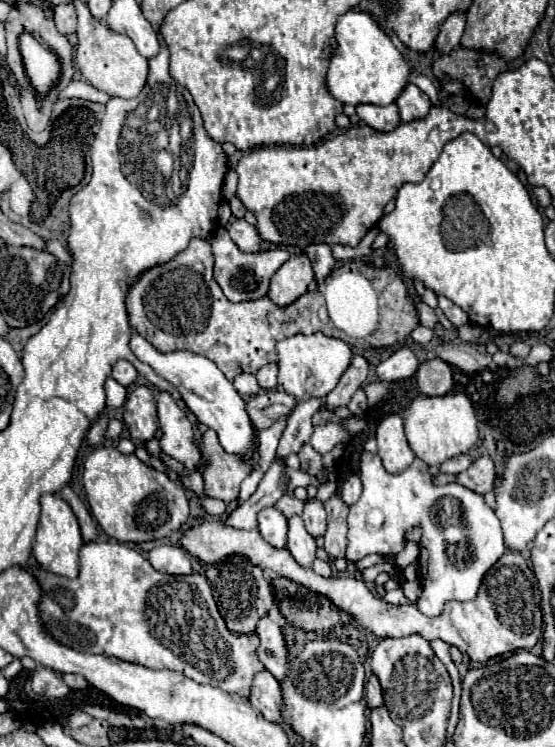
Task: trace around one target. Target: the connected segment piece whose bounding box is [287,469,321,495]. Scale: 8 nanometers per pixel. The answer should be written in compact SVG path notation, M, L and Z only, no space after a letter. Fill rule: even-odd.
M287 469L287 473L289 473L289 477L291 477L291 481L289 481L289 491L287 491L289 495L293 495L293 489L295 489L295 487L311 487L311 485L319 487L319 485L321 485L315 475L309 475L309 473L303 473L303 471L293 471L293 469Z

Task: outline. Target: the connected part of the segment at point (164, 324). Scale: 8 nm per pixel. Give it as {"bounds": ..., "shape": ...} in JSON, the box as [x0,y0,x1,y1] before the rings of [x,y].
{"bounds":[127,237,347,381],"shape":[[[193,237],[189,247],[175,255],[175,259],[143,271],[127,291],[127,315],[131,327],[145,337],[157,351],[191,351],[211,359],[221,373],[233,381],[241,373],[257,373],[263,365],[277,361],[275,345],[293,335],[323,333],[347,341],[347,335],[319,319],[313,307],[317,293],[305,293],[287,307],[277,307],[269,297],[257,301],[233,303],[225,299],[221,287],[213,277],[211,243]]]}

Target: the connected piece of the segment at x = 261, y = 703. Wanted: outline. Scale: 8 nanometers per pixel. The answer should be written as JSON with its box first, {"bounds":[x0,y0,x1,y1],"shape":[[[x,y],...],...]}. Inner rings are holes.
{"bounds":[249,671,283,723],"shape":[[[261,671],[255,675],[249,701],[253,703],[253,707],[257,707],[263,713],[263,717],[267,721],[275,721],[275,723],[283,721],[281,685],[279,685],[279,681],[273,679],[273,675],[269,671]]]}

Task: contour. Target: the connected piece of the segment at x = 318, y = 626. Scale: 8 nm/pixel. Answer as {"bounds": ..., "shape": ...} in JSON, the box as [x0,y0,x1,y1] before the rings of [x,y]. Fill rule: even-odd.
{"bounds":[273,577,353,633],"shape":[[[279,577],[273,581],[275,599],[283,617],[303,631],[321,631],[327,633],[335,625],[345,625],[353,617],[345,615],[331,599],[309,591],[303,585],[293,583],[291,579]]]}

